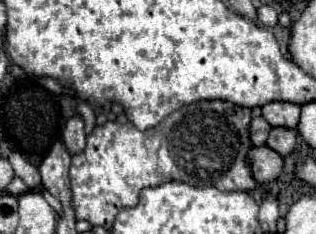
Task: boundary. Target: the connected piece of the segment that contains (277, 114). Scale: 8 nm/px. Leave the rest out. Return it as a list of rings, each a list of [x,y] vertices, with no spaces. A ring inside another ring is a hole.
[[[270,102],[262,106],[262,116],[270,126],[282,126],[288,130],[298,130],[300,106],[290,102]]]

